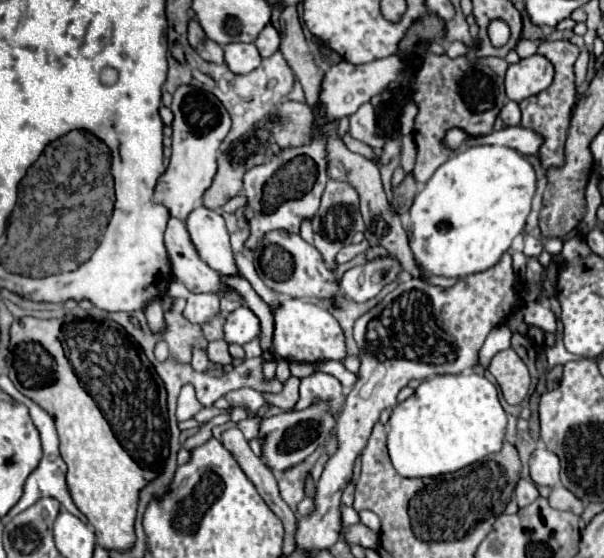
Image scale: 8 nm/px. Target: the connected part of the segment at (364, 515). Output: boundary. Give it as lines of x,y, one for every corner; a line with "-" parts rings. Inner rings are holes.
359,511
359,517
361,517
361,523
365,523
371,531
379,531
381,523
379,523
379,517
373,513
373,511

